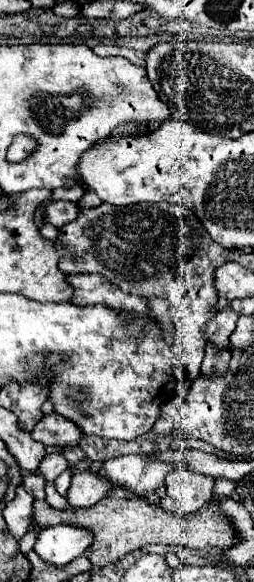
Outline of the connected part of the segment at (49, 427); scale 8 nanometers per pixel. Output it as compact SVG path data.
M47 414L31 432L31 438L45 444L45 446L67 446L67 444L77 444L77 440L81 438L81 430L79 426L75 426L75 422L63 418L61 414Z

